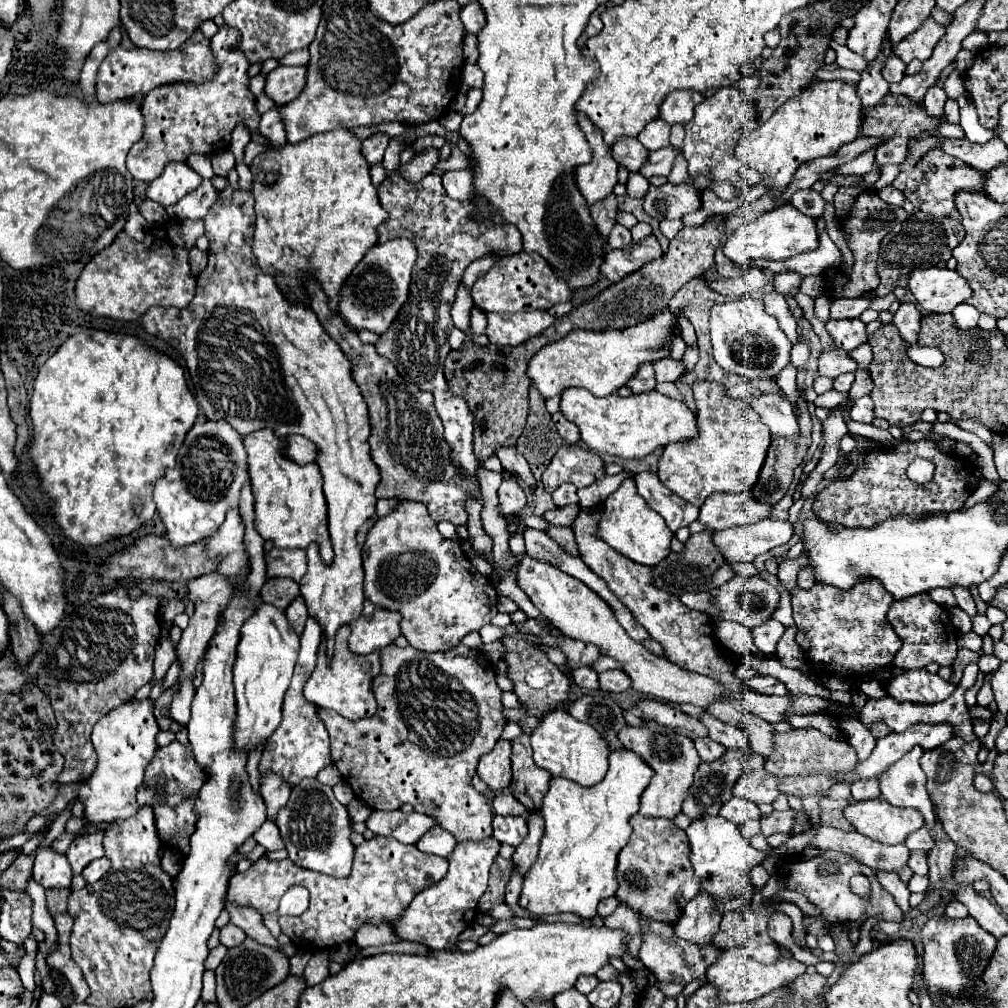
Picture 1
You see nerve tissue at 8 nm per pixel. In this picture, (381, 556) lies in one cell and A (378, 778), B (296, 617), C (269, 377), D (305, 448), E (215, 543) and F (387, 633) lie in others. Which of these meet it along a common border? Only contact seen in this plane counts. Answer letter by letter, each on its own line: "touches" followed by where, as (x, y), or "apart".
A: touches (434, 651)
B: apart
C: touches (361, 558)
D: apart
E: apart
F: touches (387, 609)

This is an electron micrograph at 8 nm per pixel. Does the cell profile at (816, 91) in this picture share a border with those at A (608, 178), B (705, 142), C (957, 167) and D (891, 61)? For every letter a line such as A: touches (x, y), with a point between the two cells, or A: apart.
A: apart
B: touches (734, 150)
C: apart
D: apart

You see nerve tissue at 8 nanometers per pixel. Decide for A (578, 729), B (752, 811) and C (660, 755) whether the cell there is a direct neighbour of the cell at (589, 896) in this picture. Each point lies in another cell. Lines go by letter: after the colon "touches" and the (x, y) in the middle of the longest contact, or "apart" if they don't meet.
A: touches (587, 785)
B: apart
C: touches (649, 765)

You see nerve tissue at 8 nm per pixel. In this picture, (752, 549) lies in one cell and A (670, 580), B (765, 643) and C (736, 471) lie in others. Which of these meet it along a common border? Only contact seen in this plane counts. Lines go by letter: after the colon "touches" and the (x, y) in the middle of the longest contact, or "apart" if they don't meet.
A: touches (718, 547)
B: apart
C: apart

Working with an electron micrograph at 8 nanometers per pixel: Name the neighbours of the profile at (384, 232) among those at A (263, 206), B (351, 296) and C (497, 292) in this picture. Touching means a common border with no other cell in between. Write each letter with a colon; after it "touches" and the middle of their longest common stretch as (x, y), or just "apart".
A: touches (385, 209)
B: touches (411, 276)
C: touches (512, 254)

